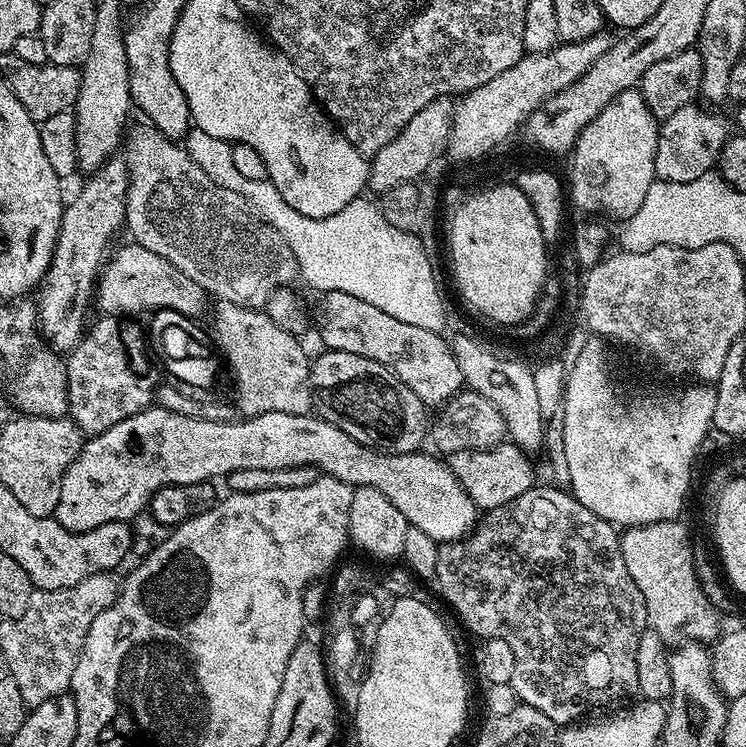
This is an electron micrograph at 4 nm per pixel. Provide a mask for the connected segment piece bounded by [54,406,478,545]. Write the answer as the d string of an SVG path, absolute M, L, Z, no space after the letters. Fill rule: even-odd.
M153 406L134 414L134 418L126 418L118 422L118 426L110 426L110 430L83 441L79 454L74 462L70 462L62 478L62 494L58 494L58 506L54 515L66 530L85 532L94 530L94 526L106 526L106 522L135 521L135 516L147 509L152 495L166 486L212 482L217 479L215 476L226 478L231 472L242 470L286 472L298 468L315 468L317 473L338 478L338 482L346 482L353 490L382 490L382 494L386 494L386 498L390 498L390 502L394 502L394 506L402 510L409 525L422 530L422 534L430 534L437 545L462 540L478 523L476 503L472 501L470 494L466 494L458 478L454 478L447 463L435 455L427 456L426 452L379 452L370 446L362 446L362 442L354 442L354 438L350 438L346 430L338 430L338 426L321 420L316 414L295 416L267 412L251 418L233 418L228 422L206 422Z

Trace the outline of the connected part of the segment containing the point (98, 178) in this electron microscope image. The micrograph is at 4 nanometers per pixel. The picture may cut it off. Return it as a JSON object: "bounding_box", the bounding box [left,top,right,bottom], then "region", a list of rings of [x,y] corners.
{"bounding_box":[38,157,128,354],"region":[[[121,157],[109,159],[100,168],[91,173],[85,180],[86,184],[79,190],[76,197],[69,199],[64,206],[64,213],[60,219],[58,242],[54,246],[52,261],[48,272],[44,275],[38,289],[38,331],[49,348],[55,348],[61,354],[67,354],[76,347],[80,337],[86,332],[86,310],[94,298],[95,286],[101,271],[106,250],[114,234],[124,224],[125,206],[128,195],[128,168]]]}

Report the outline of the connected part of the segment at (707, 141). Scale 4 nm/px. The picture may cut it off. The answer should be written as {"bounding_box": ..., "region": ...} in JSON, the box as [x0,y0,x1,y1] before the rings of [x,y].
{"bounding_box":[654,102,730,182],"region":[[[693,102],[682,106],[682,110],[670,114],[659,125],[657,153],[654,159],[655,179],[666,182],[694,182],[694,178],[702,178],[706,173],[717,167],[722,146],[726,146],[730,129],[730,120],[719,116],[719,111],[699,108],[699,103]]]}

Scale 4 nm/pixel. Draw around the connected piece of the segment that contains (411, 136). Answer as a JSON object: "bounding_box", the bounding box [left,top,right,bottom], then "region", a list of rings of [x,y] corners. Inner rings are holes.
{"bounding_box":[368,98,453,194],"region":[[[448,98],[435,100],[418,110],[418,114],[414,114],[414,118],[406,122],[404,129],[371,157],[368,165],[368,188],[376,191],[376,194],[383,194],[394,190],[394,186],[419,181],[424,176],[423,172],[435,162],[436,155],[445,151],[448,132],[452,128],[453,111],[453,101]]]}

